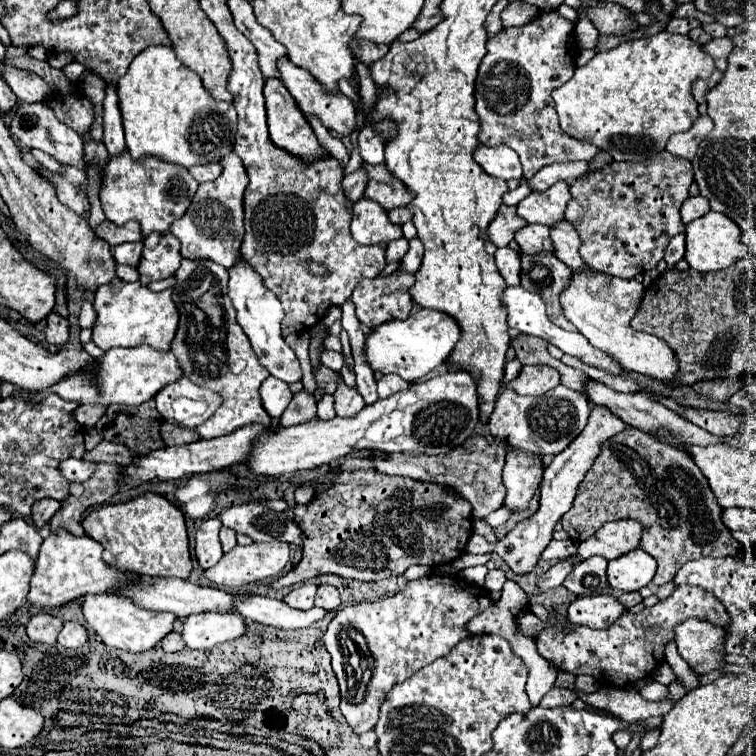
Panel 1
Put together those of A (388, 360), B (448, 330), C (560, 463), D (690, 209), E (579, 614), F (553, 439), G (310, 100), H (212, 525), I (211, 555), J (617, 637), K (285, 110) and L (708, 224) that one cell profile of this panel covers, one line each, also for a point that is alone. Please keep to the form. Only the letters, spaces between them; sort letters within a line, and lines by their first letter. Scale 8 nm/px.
A B
C
D
E
F
G
H I
J
K
L

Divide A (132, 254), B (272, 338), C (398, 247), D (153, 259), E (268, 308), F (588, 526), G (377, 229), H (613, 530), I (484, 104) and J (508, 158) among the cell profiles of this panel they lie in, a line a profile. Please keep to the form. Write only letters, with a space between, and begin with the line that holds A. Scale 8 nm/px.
A
B E
C
D
F
G
H
I
J

